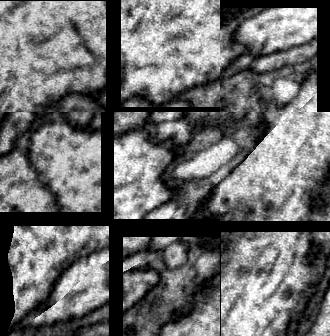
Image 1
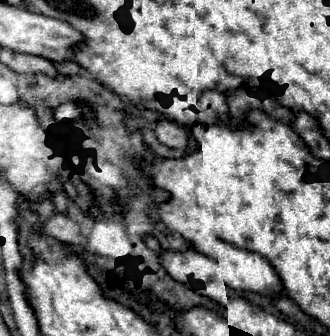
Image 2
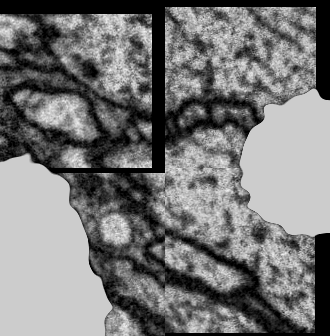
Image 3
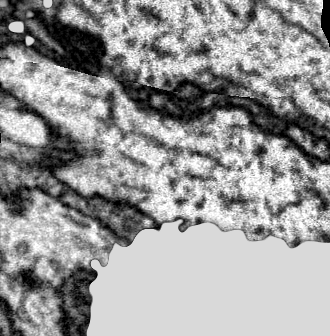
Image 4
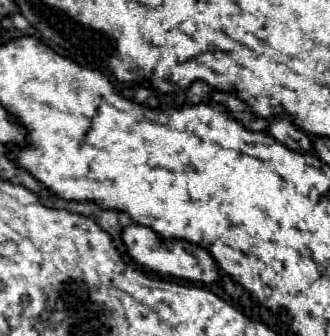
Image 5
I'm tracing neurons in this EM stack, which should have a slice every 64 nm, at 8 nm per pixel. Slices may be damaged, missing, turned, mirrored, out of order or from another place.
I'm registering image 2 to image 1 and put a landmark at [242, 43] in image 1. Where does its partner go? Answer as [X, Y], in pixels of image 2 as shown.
[86, 56]

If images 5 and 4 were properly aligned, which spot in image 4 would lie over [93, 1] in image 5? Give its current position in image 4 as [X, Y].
[79, 0]

